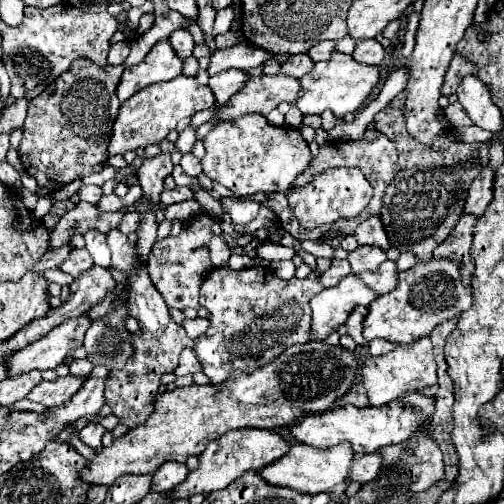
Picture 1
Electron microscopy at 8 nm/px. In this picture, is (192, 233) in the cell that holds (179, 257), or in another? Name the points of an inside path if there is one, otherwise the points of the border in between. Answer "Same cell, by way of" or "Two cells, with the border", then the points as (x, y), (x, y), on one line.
Same cell, by way of (185, 246)

